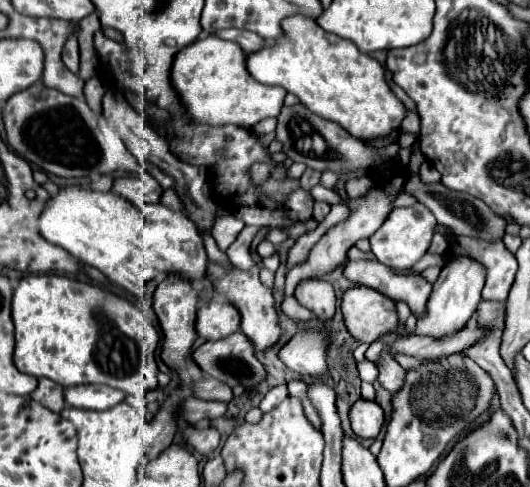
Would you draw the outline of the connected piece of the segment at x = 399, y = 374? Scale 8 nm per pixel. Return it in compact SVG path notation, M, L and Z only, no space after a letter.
M385 350L383 356L376 363L379 368L377 380L379 383L391 393L399 390L403 386L406 378L406 371L397 364L397 360Z

